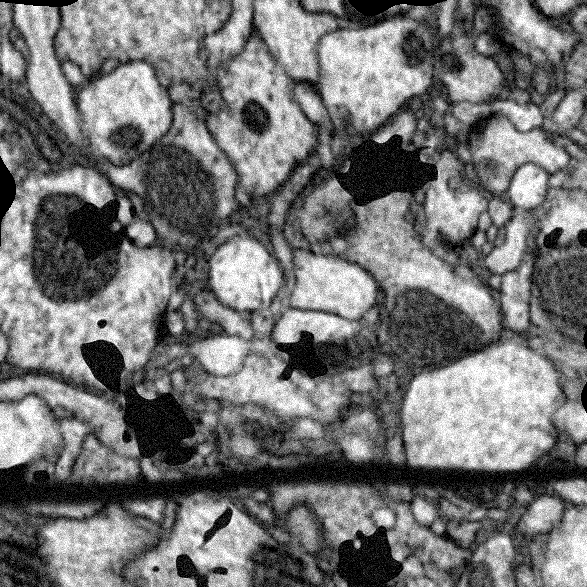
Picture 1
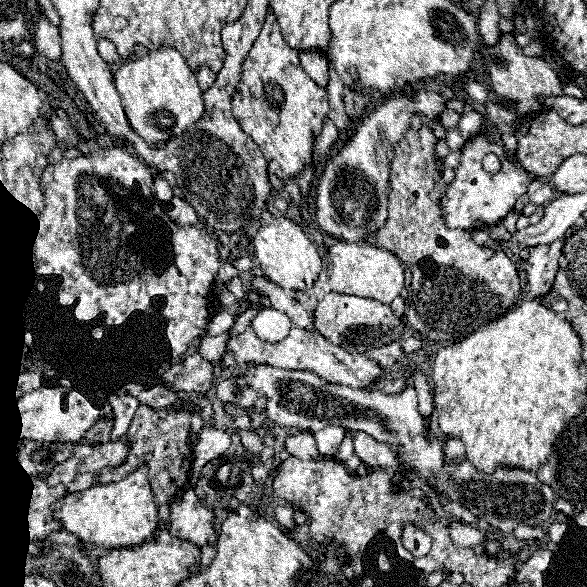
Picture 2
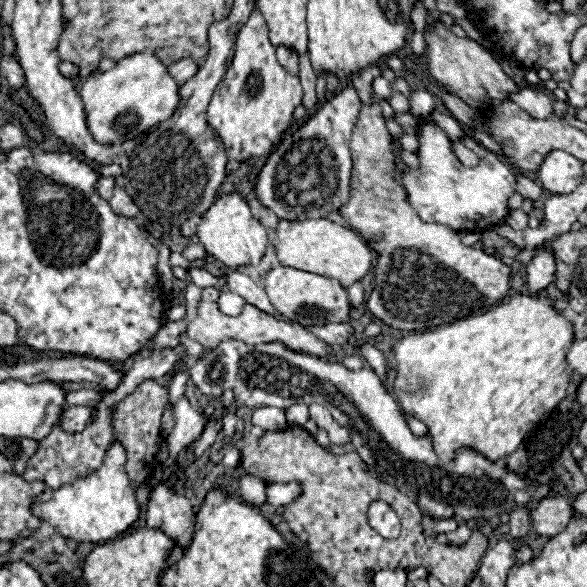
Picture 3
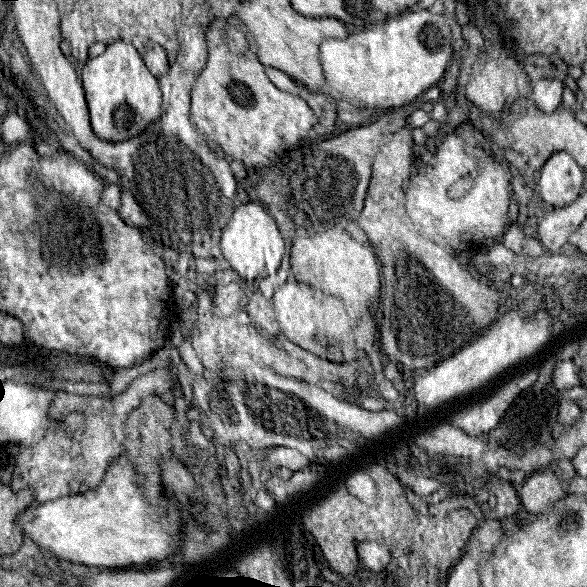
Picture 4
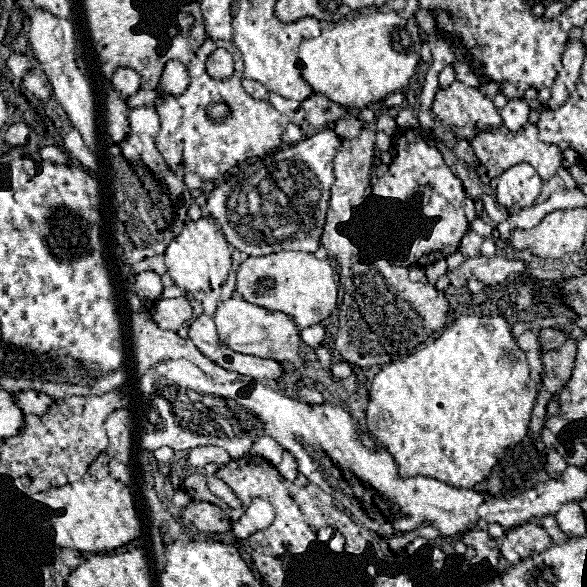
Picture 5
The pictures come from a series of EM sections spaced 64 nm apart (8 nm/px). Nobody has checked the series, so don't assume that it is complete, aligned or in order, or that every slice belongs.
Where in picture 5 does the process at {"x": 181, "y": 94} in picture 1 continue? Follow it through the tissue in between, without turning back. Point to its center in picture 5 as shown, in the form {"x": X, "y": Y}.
{"x": 126, "y": 80}

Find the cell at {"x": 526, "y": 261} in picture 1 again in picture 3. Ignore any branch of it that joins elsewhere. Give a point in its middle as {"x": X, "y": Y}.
{"x": 542, "y": 270}

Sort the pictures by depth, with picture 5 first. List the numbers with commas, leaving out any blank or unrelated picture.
5, 4, 3, 2, 1

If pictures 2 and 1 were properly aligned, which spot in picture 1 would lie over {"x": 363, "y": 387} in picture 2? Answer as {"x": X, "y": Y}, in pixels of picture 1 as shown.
{"x": 324, "y": 418}

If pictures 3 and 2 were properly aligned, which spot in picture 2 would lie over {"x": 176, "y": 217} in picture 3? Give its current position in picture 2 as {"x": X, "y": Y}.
{"x": 233, "y": 229}

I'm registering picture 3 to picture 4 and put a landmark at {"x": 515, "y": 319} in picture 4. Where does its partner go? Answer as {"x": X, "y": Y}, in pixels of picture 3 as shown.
{"x": 524, "y": 294}

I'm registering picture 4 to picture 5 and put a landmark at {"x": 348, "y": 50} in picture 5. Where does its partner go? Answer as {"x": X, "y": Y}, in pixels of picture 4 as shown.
{"x": 381, "y": 55}

